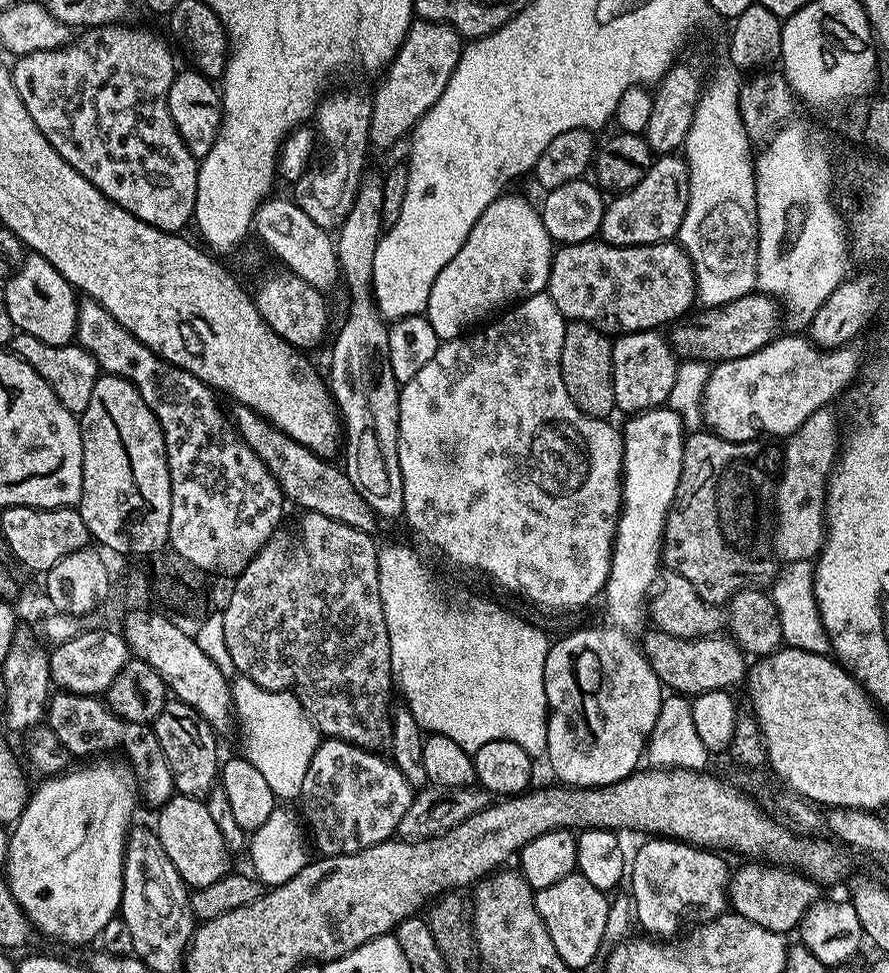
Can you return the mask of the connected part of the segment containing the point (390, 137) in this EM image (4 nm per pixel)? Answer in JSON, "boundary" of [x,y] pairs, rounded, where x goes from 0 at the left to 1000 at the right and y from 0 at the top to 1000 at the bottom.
{"boundary":[[[465,20],[448,55],[431,75],[432,83],[424,88],[423,99],[417,100],[418,124],[414,143],[420,153],[436,152],[462,137],[479,113],[484,113],[484,109],[497,101],[497,92],[502,92],[515,68],[519,52],[520,38],[506,26]]]}

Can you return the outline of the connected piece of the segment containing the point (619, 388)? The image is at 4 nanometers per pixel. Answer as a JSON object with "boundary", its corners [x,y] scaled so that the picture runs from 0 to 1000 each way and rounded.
{"boundary":[[[741,340],[704,341],[692,346],[688,355],[688,375],[691,376],[691,413],[694,420],[703,425],[714,425],[729,420],[750,416],[754,400],[758,397],[758,384],[763,377],[763,367],[750,348],[742,346]]]}

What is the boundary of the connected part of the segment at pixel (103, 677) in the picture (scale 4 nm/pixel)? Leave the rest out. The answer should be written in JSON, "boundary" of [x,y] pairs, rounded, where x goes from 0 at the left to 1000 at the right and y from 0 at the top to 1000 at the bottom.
{"boundary":[[[103,647],[93,654],[84,654],[79,656],[79,660],[70,660],[57,667],[54,683],[58,690],[58,702],[64,708],[89,715],[111,716],[120,712],[124,701],[128,701],[144,682],[146,671],[144,661],[134,649],[112,649]]]}

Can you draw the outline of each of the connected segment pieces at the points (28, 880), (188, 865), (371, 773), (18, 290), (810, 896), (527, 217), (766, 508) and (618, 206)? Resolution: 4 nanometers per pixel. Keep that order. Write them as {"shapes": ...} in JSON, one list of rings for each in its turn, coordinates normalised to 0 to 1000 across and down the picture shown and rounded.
{"shapes":[[[[112,779],[107,783],[99,783],[96,789],[82,788],[66,795],[55,797],[45,807],[39,807],[38,813],[31,819],[31,827],[27,830],[21,843],[12,852],[10,861],[10,878],[7,887],[7,903],[9,913],[16,919],[16,923],[25,931],[25,935],[31,941],[42,959],[55,962],[67,970],[99,970],[114,961],[114,958],[124,947],[132,945],[135,936],[135,924],[137,923],[137,906],[139,905],[139,873],[144,871],[144,853],[150,850],[148,838],[153,835],[153,822],[155,826],[155,811],[148,790],[138,780]]],[[[198,816],[186,826],[179,827],[177,835],[180,836],[175,839],[173,853],[182,865],[182,874],[191,878],[196,894],[200,894],[213,914],[236,911],[259,896],[256,871],[252,867],[250,857],[245,857],[245,849],[241,849],[241,841],[236,841],[231,823]]],[[[364,758],[355,768],[353,779],[349,779],[349,787],[344,787],[344,800],[340,800],[335,827],[350,866],[353,872],[355,866],[360,880],[398,878],[445,859],[445,850],[448,845],[452,845],[452,837],[457,837],[463,827],[466,811],[440,780],[431,781],[427,777],[431,776],[426,772],[404,769],[393,761]]],[[[39,261],[28,262],[22,274],[3,289],[2,302],[7,306],[7,319],[21,340],[38,343],[56,356],[70,356],[85,349],[85,318],[88,301],[52,265]]],[[[837,886],[832,893],[822,897],[819,905],[819,927],[822,936],[827,940],[839,943],[844,948],[853,948],[862,956],[871,956],[879,960],[886,960],[886,957],[899,955],[900,945],[909,937],[912,937],[916,930],[924,924],[924,910],[919,905],[899,898],[893,894],[885,894],[883,891],[867,890],[862,886]]],[[[562,200],[542,216],[542,224],[533,228],[529,245],[520,249],[520,257],[515,257],[515,261],[497,273],[497,282],[488,286],[479,324],[497,351],[514,349],[546,327],[593,304],[604,304],[616,295],[623,248],[611,231],[607,214],[589,201],[571,200]]],[[[789,442],[777,445],[769,453],[766,490],[763,491],[760,510],[756,514],[756,521],[751,526],[751,531],[747,533],[745,580],[750,587],[767,590],[767,594],[772,594],[772,598],[776,598],[776,602],[781,602],[781,606],[785,606],[785,610],[791,617],[807,623],[818,622],[828,608],[837,605],[849,605],[852,602],[867,601],[875,591],[875,572],[868,561],[873,497],[871,496],[870,486],[868,489],[864,486],[864,473],[859,470],[859,460],[855,455],[854,451],[813,452],[811,448],[805,447],[800,442]]],[[[768,159],[738,160],[727,183],[722,183],[718,191],[706,197],[690,200],[683,207],[674,246],[693,255],[755,248],[765,237],[773,211],[774,170]]]]}

